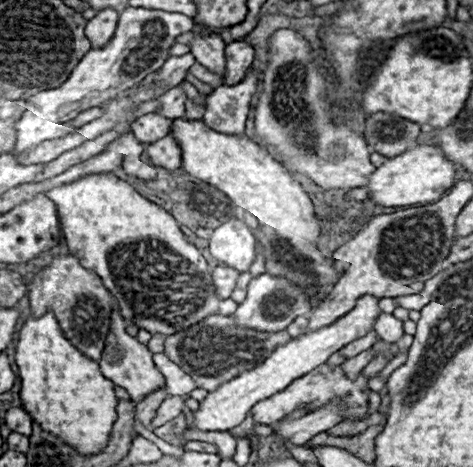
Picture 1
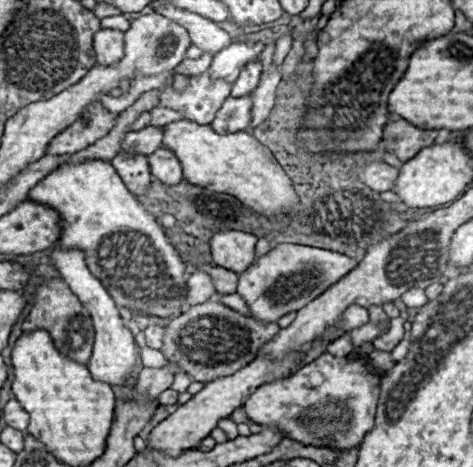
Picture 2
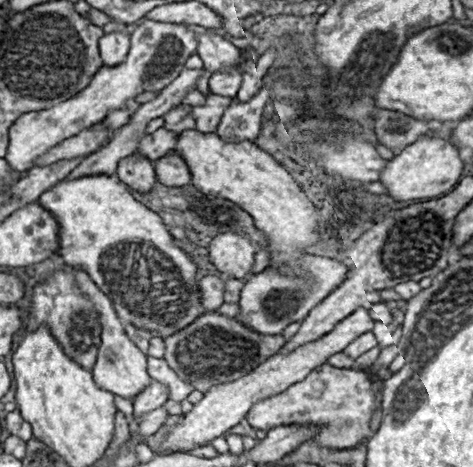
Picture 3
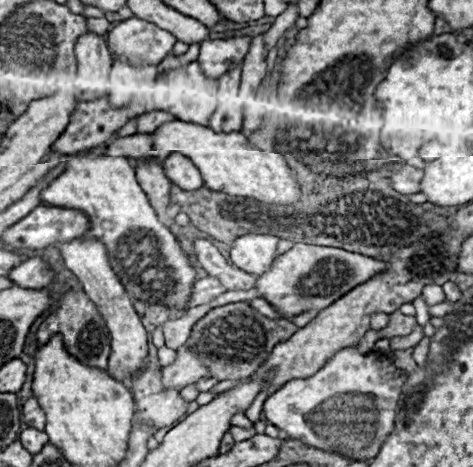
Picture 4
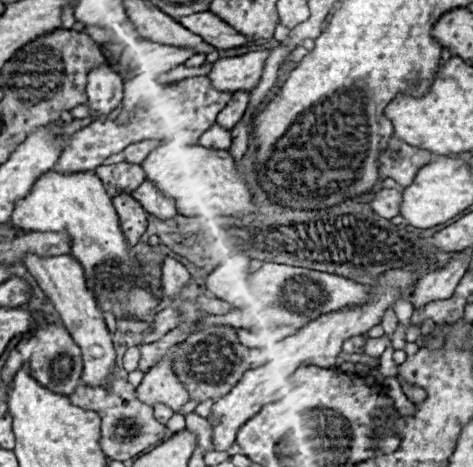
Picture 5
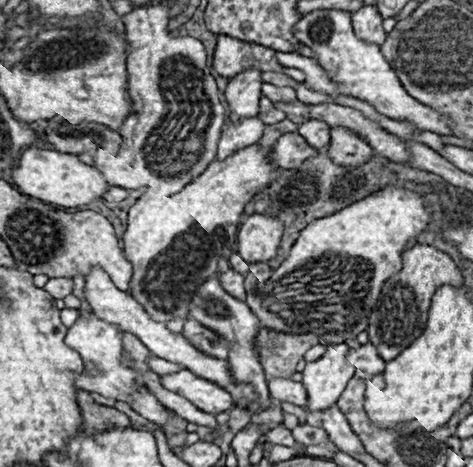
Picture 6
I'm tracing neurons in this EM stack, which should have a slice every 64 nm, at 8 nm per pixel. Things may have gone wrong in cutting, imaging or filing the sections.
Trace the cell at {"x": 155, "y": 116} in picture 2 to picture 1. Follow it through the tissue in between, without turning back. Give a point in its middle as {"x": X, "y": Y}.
{"x": 173, "y": 103}

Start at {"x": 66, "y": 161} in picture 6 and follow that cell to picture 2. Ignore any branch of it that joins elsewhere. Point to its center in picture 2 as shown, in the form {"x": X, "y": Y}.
{"x": 438, "y": 175}

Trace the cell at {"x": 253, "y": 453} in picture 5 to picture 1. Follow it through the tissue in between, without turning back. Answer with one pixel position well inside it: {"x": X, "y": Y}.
{"x": 313, "y": 392}

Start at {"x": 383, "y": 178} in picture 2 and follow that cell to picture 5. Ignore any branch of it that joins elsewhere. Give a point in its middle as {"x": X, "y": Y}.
{"x": 387, "y": 202}

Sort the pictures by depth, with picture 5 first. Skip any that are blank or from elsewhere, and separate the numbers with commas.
5, 4, 2, 3, 1, 6

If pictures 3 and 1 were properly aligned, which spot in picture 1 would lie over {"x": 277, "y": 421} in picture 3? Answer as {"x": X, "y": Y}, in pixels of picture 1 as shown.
{"x": 282, "y": 416}

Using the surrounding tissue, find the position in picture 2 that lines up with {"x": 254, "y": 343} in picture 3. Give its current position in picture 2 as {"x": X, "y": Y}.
{"x": 250, "y": 334}

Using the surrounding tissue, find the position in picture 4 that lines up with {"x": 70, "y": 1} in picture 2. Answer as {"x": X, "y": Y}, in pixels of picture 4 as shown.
{"x": 53, "y": 1}

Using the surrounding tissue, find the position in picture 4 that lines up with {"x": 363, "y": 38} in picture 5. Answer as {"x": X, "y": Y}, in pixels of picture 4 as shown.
{"x": 354, "y": 16}

